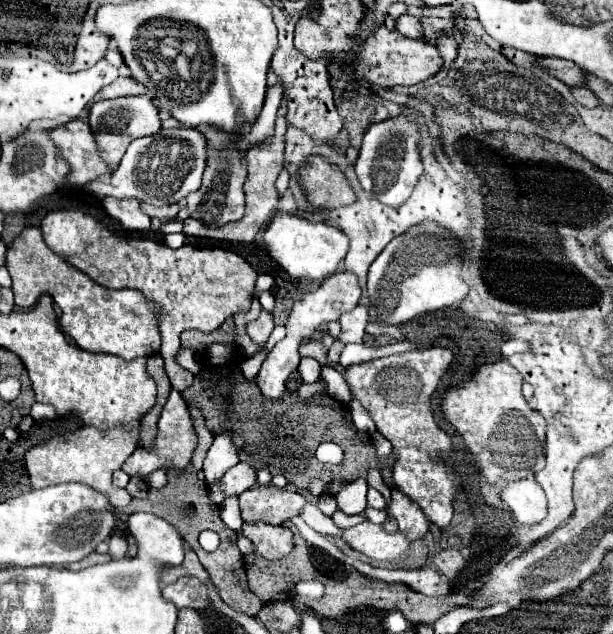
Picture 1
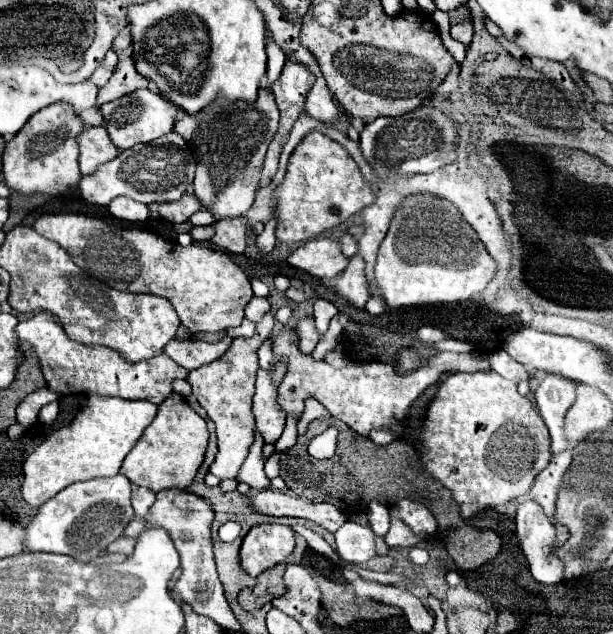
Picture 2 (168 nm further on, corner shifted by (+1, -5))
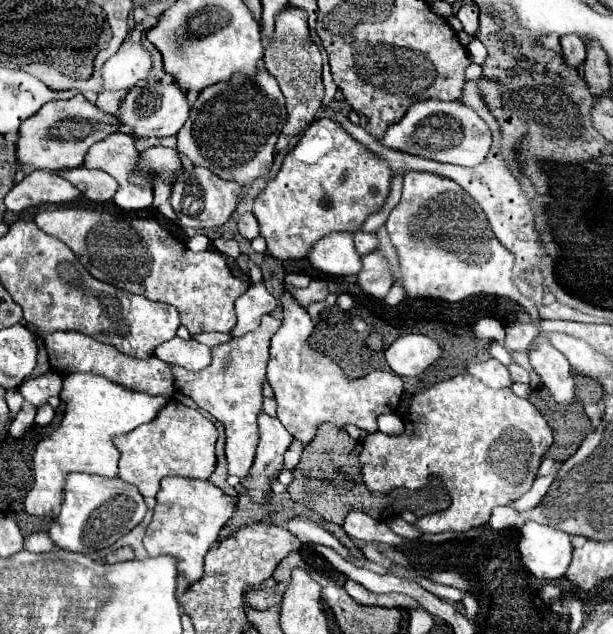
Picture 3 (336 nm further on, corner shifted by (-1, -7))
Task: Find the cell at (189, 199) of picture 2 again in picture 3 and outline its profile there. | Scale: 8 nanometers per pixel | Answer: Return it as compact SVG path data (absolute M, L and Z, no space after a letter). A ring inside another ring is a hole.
M195 166L191 172L183 172L179 176L171 192L171 206L179 218L191 220L193 228L215 228L215 226L223 226L231 218L241 192L243 190L237 182L221 180L209 170Z

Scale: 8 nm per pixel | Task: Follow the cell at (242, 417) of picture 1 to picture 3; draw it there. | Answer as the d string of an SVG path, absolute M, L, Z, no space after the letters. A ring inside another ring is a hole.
M321 424L317 428L317 436L311 444L303 450L301 462L297 468L293 468L293 482L287 486L291 498L299 504L305 504L309 510L317 512L321 518L343 524L345 516L351 510L361 510L375 520L387 522L395 516L399 516L405 510L411 510L417 516L443 512L449 508L451 500L449 496L435 496L431 498L427 490L407 490L407 488L393 488L389 492L369 492L365 488L363 476L361 476L361 442L353 440L343 428L337 428L335 424ZM327 450L327 454L323 454Z

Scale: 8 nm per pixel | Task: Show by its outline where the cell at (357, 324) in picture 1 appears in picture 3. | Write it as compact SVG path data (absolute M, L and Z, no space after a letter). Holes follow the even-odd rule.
M395 282L395 284L391 286L391 290L389 290L389 294L383 298L383 304L385 304L385 306L397 306L403 298L405 298L405 292L403 292L401 284Z

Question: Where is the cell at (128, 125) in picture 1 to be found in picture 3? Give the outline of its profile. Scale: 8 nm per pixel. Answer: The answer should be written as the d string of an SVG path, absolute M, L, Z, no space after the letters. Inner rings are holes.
M145 84L135 86L127 92L125 100L119 106L119 122L123 126L129 126L131 134L135 138L163 138L163 136L175 136L181 126L185 124L189 116L189 104L185 98L185 92L177 84Z

